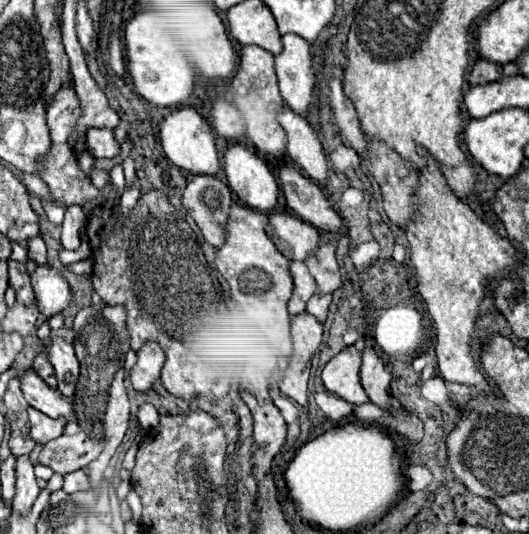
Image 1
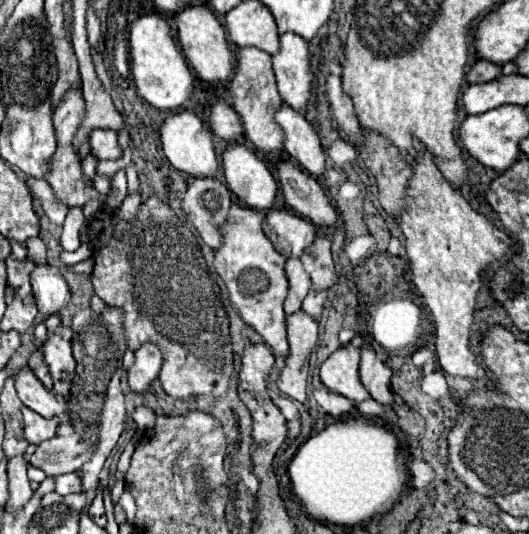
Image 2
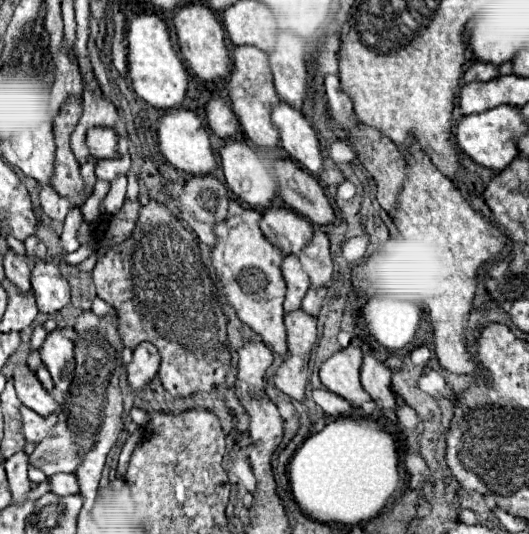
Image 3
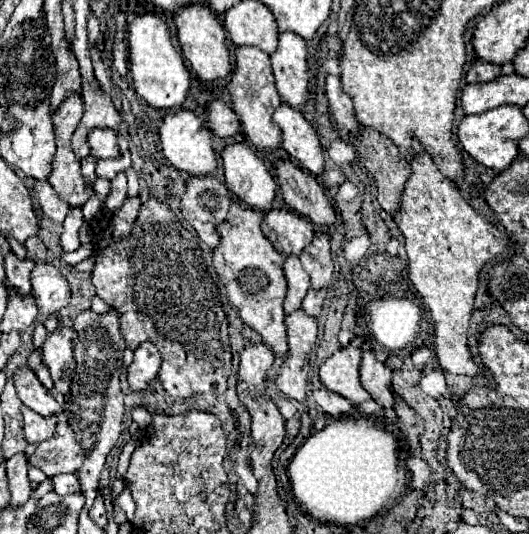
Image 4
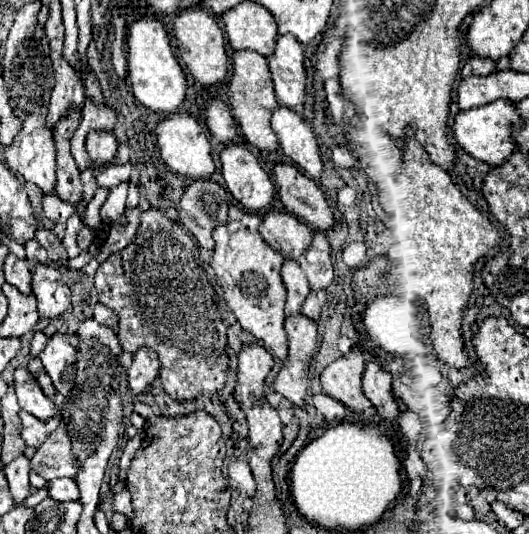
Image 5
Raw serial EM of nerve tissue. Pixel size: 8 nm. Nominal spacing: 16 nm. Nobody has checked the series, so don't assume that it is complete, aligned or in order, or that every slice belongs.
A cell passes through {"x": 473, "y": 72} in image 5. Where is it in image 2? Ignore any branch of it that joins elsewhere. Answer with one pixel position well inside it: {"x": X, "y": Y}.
{"x": 484, "y": 71}

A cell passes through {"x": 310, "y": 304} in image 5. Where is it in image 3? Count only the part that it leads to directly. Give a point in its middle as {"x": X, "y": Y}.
{"x": 311, "y": 305}

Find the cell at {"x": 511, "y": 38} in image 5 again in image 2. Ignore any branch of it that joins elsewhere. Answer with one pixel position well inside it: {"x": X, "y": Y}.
{"x": 503, "y": 36}

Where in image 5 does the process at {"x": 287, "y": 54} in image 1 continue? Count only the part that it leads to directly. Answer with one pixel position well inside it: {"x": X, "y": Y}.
{"x": 287, "y": 69}

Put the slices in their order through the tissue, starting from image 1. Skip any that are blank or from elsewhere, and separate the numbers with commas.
1, 2, 4, 3, 5

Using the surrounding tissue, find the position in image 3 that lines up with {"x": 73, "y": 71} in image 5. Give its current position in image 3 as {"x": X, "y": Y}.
{"x": 72, "y": 66}

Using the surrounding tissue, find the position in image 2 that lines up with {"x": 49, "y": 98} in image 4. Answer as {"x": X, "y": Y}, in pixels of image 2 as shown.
{"x": 49, "y": 98}

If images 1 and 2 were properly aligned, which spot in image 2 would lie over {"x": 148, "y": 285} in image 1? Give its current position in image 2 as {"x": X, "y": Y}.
{"x": 148, "y": 288}

